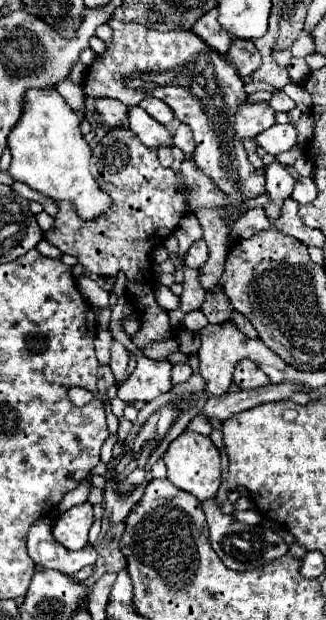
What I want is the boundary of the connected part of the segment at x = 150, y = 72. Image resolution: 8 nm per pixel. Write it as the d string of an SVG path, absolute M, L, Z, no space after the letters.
M108 20L108 26L112 28L112 40L106 44L106 52L102 56L96 56L96 60L88 66L84 74L84 92L90 98L114 98L120 100L126 106L138 106L140 100L154 96L162 102L166 102L174 116L192 126L196 150L194 150L194 162L200 172L204 172L218 190L228 194L228 200L222 206L222 216L228 220L228 212L234 208L240 208L246 200L256 198L264 194L264 182L266 174L256 170L244 152L242 142L236 138L234 132L234 114L240 104L248 100L248 94L244 92L244 82L240 76L236 76L236 68L228 64L224 56L216 56L194 32L156 32L136 22L122 22L122 20Z

